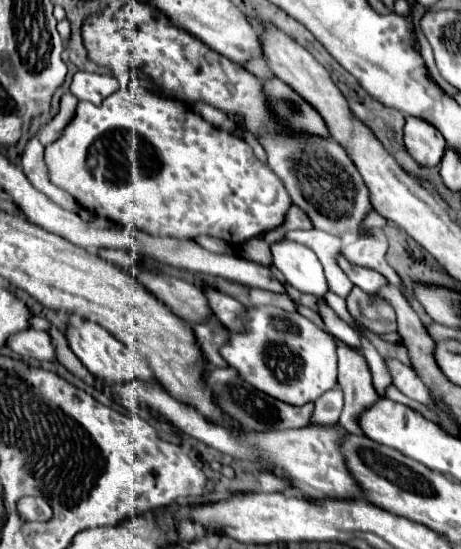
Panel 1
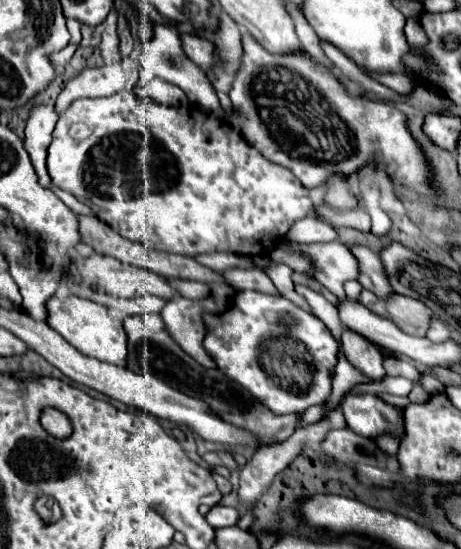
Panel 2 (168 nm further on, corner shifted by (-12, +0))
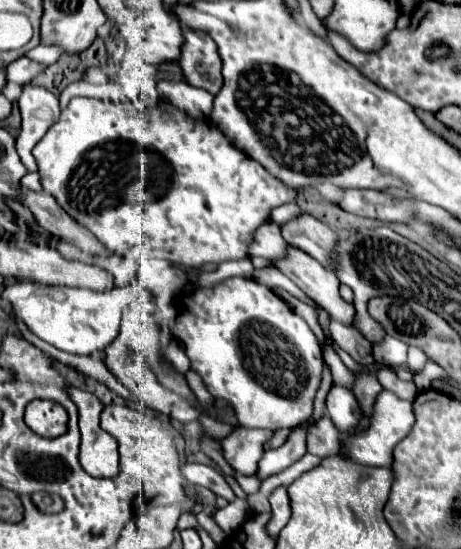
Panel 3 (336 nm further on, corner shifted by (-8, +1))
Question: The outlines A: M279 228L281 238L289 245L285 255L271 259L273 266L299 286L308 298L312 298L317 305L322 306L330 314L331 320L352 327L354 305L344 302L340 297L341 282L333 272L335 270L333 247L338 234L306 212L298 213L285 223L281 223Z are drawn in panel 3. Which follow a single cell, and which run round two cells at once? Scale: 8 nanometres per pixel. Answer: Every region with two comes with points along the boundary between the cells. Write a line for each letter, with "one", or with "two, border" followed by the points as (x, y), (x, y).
A: two, border (289, 245), (305, 251), (332, 271)

